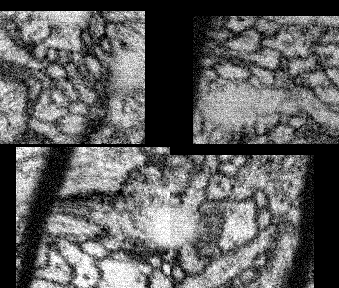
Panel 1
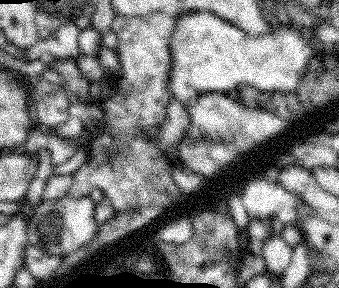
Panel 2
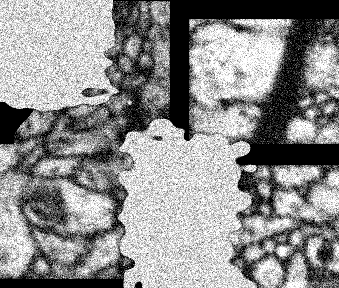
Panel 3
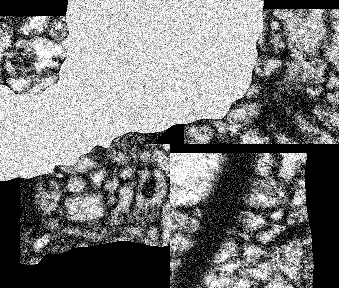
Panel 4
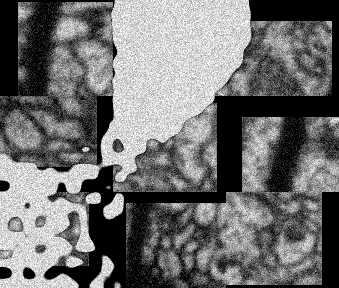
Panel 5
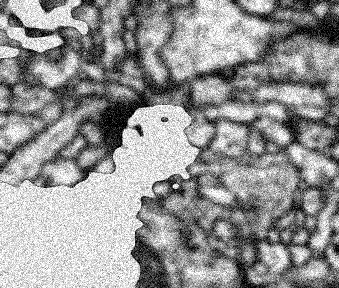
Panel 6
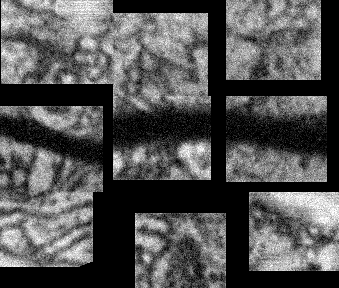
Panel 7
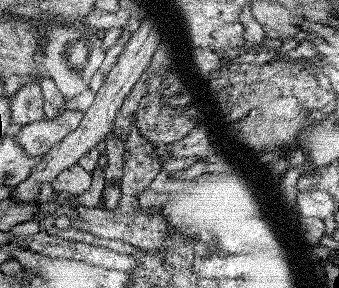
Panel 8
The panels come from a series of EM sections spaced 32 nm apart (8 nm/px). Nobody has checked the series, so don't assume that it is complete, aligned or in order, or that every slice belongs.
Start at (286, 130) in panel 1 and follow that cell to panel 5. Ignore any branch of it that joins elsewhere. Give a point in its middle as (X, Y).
(170, 264)

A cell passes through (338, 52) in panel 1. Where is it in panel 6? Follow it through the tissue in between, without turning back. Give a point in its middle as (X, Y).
(316, 168)

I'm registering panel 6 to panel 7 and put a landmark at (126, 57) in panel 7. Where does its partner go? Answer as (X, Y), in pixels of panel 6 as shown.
(126, 7)

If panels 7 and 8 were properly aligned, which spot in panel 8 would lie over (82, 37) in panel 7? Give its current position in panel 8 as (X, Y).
(95, 2)

